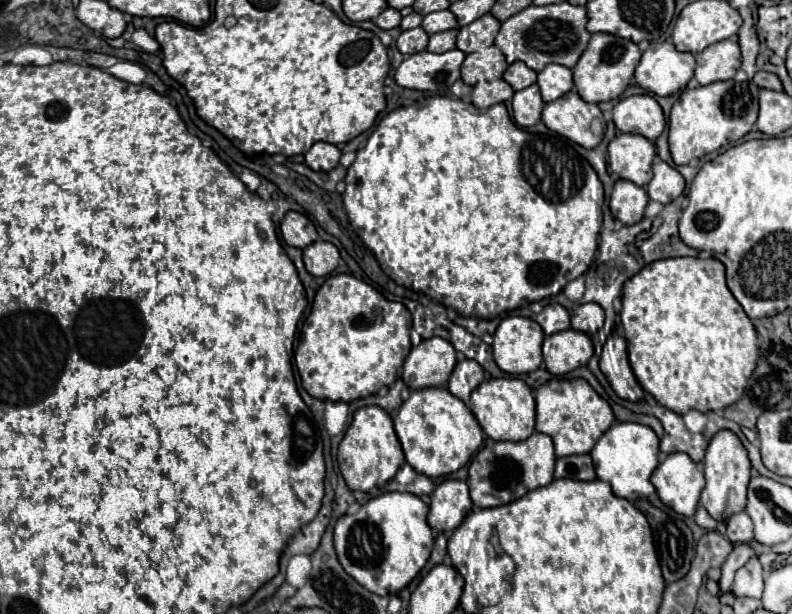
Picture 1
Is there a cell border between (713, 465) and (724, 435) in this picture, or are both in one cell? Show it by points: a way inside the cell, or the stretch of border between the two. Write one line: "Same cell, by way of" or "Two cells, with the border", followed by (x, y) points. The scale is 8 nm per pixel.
Same cell, by way of (715, 449)

